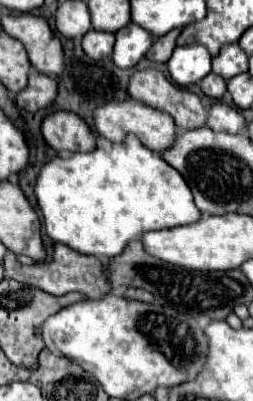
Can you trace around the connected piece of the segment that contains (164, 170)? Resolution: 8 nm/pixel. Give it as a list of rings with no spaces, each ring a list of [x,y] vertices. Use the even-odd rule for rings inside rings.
[[[128,136],[122,144],[114,144],[110,152],[96,148],[94,152],[76,152],[70,158],[52,158],[38,176],[36,182],[36,198],[44,216],[46,234],[54,242],[62,242],[76,252],[98,256],[98,258],[114,258],[122,254],[126,244],[144,232],[164,230],[174,226],[184,226],[198,222],[202,212],[196,208],[192,200],[192,192],[188,184],[182,180],[180,172],[166,164],[162,156],[150,148],[146,148],[136,136]]]

